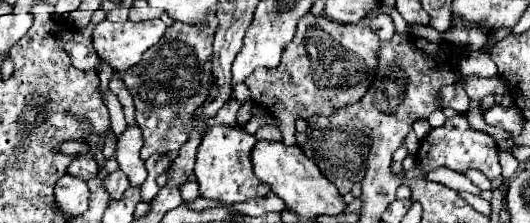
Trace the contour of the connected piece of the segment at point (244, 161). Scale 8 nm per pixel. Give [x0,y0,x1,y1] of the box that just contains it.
[196,126,270,204]

